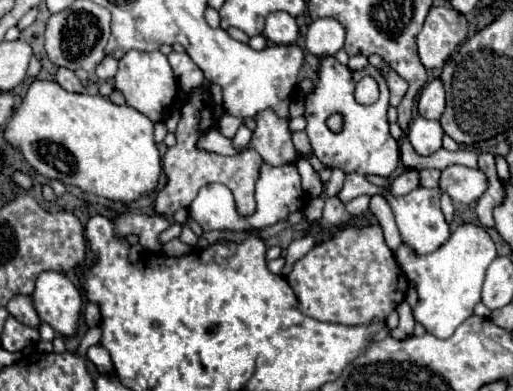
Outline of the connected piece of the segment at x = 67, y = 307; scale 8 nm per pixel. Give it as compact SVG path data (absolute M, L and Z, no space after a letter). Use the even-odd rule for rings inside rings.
M53 270L41 272L31 298L41 322L47 322L63 336L75 334L81 312L81 294L65 274Z

